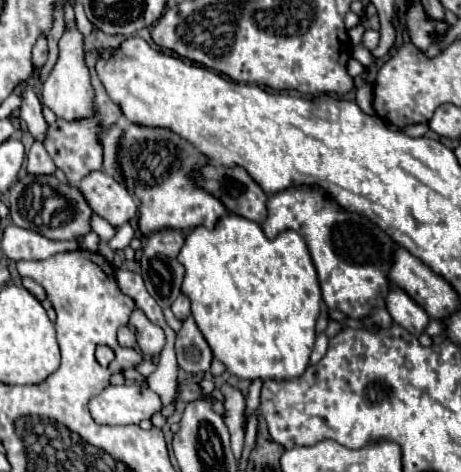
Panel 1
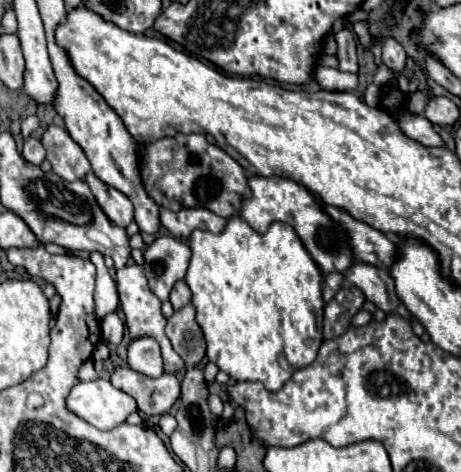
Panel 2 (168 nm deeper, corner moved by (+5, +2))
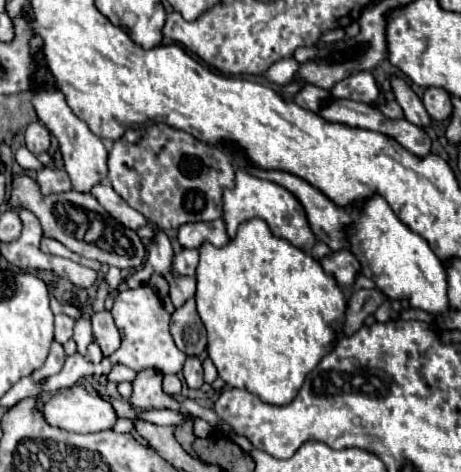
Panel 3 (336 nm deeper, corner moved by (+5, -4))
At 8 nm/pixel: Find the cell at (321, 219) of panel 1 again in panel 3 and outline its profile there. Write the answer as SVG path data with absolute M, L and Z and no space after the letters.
M237 168L235 170L235 186L231 190L223 192L223 220L225 220L227 234L229 234L231 240L235 238L237 226L241 222L249 220L249 218L261 218L261 220L265 220L267 226L269 226L269 230L277 238L283 238L283 240L291 242L293 246L297 246L303 252L311 252L311 248L317 242L317 238L311 232L309 222L305 218L303 206L299 204L299 200L289 190L285 190L283 186L279 186L275 182L261 180L261 178L253 176L253 174L249 174L247 170Z

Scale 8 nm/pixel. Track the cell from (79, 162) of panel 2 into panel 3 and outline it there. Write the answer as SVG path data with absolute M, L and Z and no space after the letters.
M45 168L45 170L41 170L37 174L37 184L39 184L43 196L61 194L61 192L71 190L69 176L65 174L63 168Z

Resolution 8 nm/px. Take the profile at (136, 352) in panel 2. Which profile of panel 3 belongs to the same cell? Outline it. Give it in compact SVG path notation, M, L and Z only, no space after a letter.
M147 368L141 370L133 382L133 396L131 396L131 404L141 410L161 410L161 408L171 408L171 410L179 410L179 402L165 394L161 390L161 372Z

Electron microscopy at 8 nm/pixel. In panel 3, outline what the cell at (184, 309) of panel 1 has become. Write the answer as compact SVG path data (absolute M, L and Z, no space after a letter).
M173 276L173 278L169 280L169 286L171 286L171 292L169 292L171 302L173 302L175 308L179 308L179 306L183 306L191 296L195 296L195 286L197 286L197 282L195 282L193 276Z

